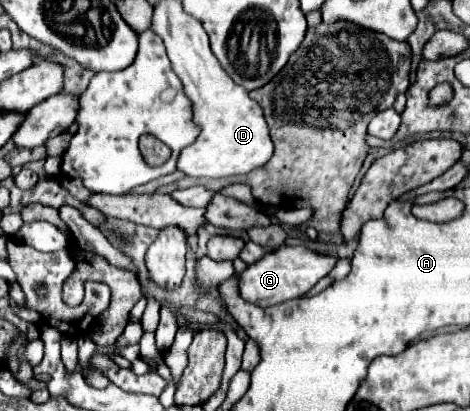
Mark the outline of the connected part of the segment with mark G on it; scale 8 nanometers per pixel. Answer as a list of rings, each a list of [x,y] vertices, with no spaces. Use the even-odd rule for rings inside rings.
[[[281,246],[277,252],[267,252],[261,260],[253,262],[239,274],[239,294],[247,302],[257,306],[273,306],[293,298],[301,298],[309,288],[313,288],[323,276],[335,266],[335,258],[315,254],[303,246]]]

